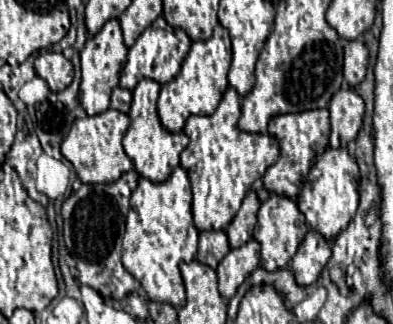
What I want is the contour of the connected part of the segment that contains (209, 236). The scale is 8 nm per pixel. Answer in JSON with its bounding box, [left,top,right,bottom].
[197,230,229,268]

